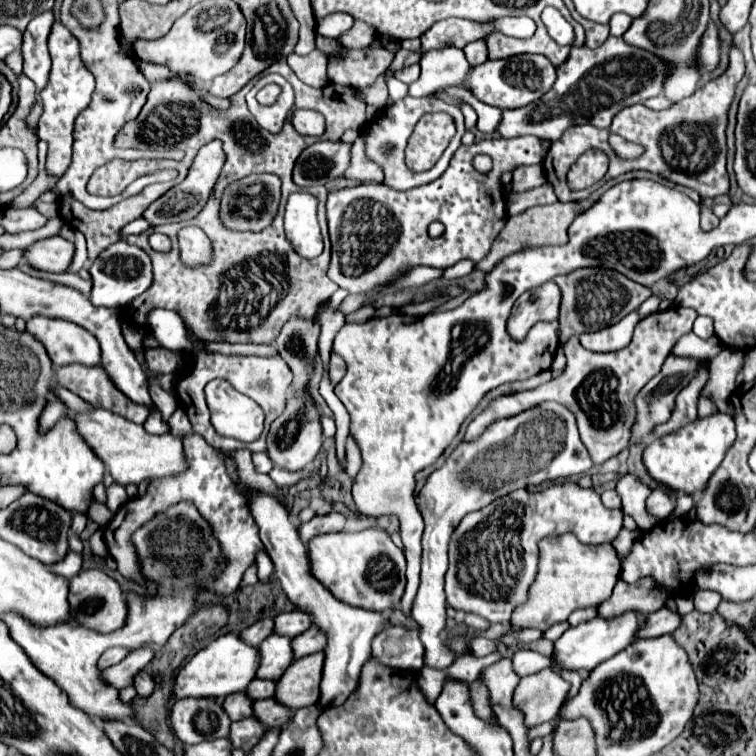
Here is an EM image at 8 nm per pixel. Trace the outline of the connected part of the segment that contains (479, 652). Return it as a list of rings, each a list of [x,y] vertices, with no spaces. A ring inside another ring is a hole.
[[[485,636],[475,638],[475,642],[473,642],[473,646],[471,646],[471,654],[475,654],[475,656],[487,656],[487,654],[497,652],[497,650],[499,650],[497,642],[495,642],[495,640],[489,640],[489,638],[485,638]]]

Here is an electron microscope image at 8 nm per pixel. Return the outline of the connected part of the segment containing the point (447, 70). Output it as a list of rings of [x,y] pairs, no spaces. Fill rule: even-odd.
[[[449,46],[445,50],[427,50],[421,56],[419,64],[421,64],[421,76],[417,82],[409,86],[411,96],[419,98],[435,94],[447,86],[463,86],[477,100],[501,110],[521,108],[529,102],[535,102],[545,92],[549,92],[555,82],[555,66],[545,56],[539,54],[519,54],[505,60],[487,60],[481,66],[471,66],[463,50]]]

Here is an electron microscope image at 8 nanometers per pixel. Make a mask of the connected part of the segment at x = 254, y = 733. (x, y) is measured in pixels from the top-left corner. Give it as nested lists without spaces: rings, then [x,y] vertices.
[[[251,716],[251,718],[243,718],[239,722],[233,722],[229,738],[231,738],[235,748],[241,748],[243,752],[249,752],[265,736],[265,730],[267,730],[267,726],[261,726],[261,722],[257,722]]]

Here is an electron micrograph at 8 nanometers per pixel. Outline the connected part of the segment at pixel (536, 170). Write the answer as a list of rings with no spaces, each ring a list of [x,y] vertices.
[[[519,166],[513,172],[513,180],[511,180],[511,190],[513,192],[525,192],[531,188],[537,188],[541,184],[545,184],[545,174],[541,166]]]

